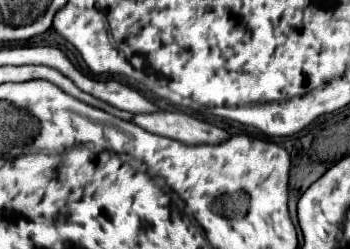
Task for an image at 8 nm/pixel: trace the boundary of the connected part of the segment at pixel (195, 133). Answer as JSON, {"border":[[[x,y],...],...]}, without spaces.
{"border":[[[151,112],[151,114],[135,114],[133,120],[137,126],[151,134],[167,136],[179,140],[183,144],[219,144],[229,138],[229,134],[217,126],[211,126],[195,116],[185,112]]]}

